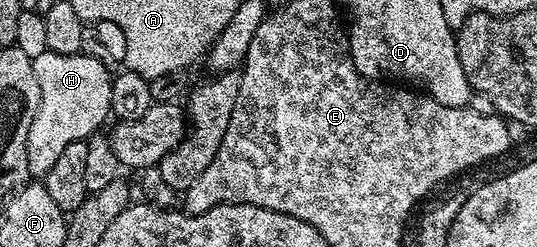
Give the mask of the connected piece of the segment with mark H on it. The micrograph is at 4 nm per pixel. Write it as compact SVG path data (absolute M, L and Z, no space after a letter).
M47 50L33 59L35 81L39 81L39 109L31 121L31 129L27 129L27 165L30 176L44 177L55 165L55 161L63 154L67 145L88 140L90 135L98 134L110 118L112 83L110 68L104 67L84 53L79 55L64 55Z

